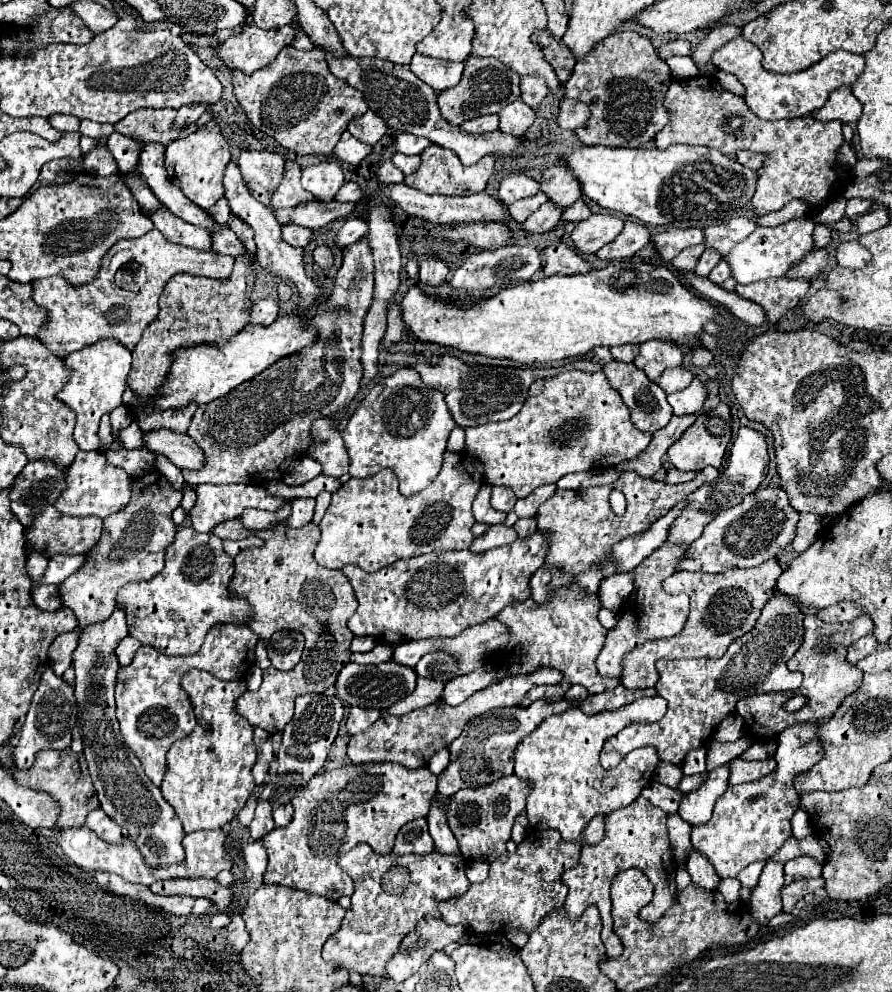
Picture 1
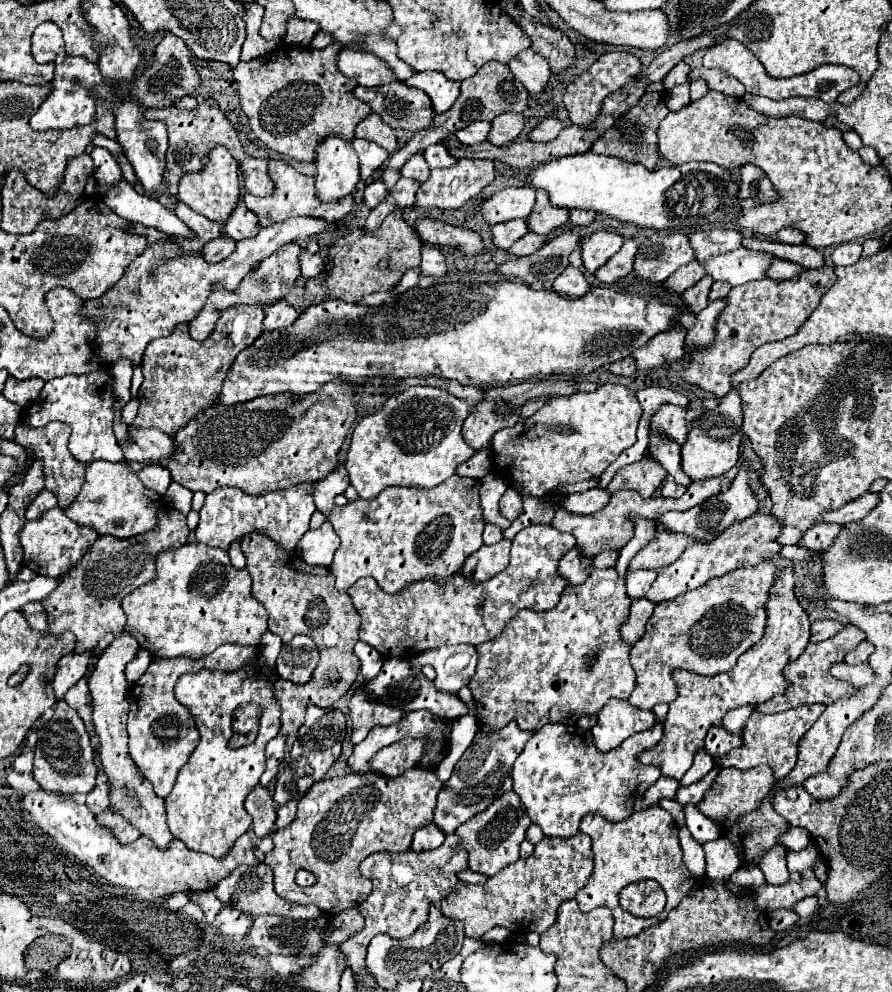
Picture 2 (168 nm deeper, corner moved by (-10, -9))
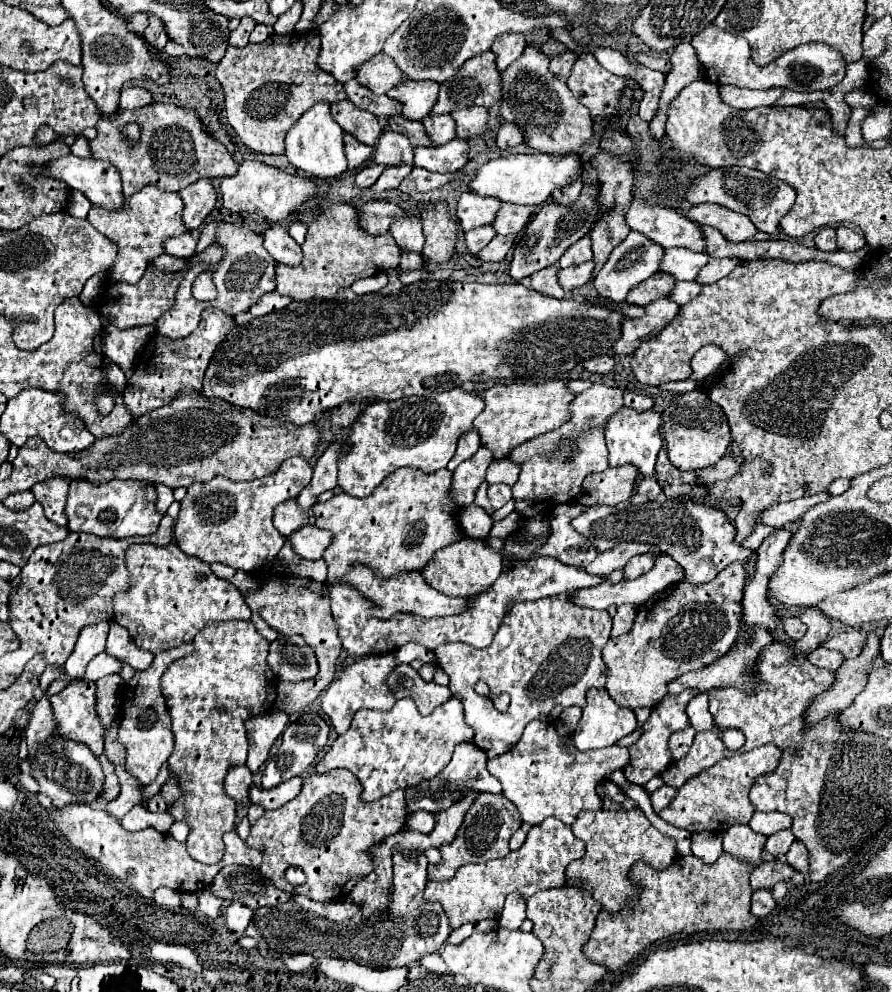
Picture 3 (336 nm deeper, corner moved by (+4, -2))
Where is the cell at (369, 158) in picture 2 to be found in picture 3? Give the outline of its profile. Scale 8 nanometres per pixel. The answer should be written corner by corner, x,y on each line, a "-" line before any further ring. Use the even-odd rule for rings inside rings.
344,134
344,152
346,152
346,158
348,158
348,170
356,170
370,158
372,148
358,142
354,136

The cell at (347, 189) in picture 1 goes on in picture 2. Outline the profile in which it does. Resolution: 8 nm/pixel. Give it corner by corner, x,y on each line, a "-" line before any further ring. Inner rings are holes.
270,159
268,163
270,163
268,165
268,173
270,173
270,179
274,183
272,193
266,195
266,197
256,197
256,195
250,195
248,191
244,191
244,195
242,195
246,207
250,211
254,211
254,215
258,217
262,227
286,221
290,217
304,217
304,215
324,219
326,223
334,223
334,221
344,219
350,213
350,209
354,205
352,195
346,195
344,199
338,199
336,203
322,203
318,199
318,195
316,195
316,187
314,187
314,179
312,177
296,173
296,169
292,165
288,165
286,161
282,161
282,159

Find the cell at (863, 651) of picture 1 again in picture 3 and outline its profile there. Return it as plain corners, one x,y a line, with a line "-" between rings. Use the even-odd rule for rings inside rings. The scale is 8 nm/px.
848,630
848,632
840,632
832,638
828,638
824,642
826,648
830,650
838,650
844,654
844,658
856,658
864,646
866,640
866,632
862,630

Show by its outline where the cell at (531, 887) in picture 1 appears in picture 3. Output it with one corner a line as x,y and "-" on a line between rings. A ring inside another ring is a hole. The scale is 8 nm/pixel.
548,818
542,824
532,826
526,836
526,842
508,856
488,860
482,864
466,864
456,870
454,878
444,882
430,880
426,884
424,898
428,902
442,904
452,930
456,930
466,922
488,920
488,918
498,920
498,916
502,914
504,900
510,892
518,892
528,900
540,890
562,886
566,866
582,858
584,854
585,844
574,836
571,827
556,818

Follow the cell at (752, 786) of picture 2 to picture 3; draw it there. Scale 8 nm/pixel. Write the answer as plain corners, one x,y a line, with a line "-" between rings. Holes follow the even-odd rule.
766,744
762,748
754,748
750,752
734,754
730,758
720,760
718,764
714,764
700,776
690,778
678,790
678,796
670,802
670,806
666,806
660,812
660,818
670,822
672,826
684,828
692,834
702,832
702,830
723,833
724,830
728,830
735,824
748,824
754,814
754,808
748,800
748,790
758,776
762,776
778,766
780,756
782,756
782,752
776,746

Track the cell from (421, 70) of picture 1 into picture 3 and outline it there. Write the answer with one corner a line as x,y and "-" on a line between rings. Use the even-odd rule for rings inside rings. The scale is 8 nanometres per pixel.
404,78
402,84
394,86
388,96
390,98
396,98
396,100
402,100
404,104
404,110
402,114
410,120
422,120
424,116
430,114
432,106
436,104
436,98
438,98
438,90
440,90
440,84
434,82
434,80
408,80

